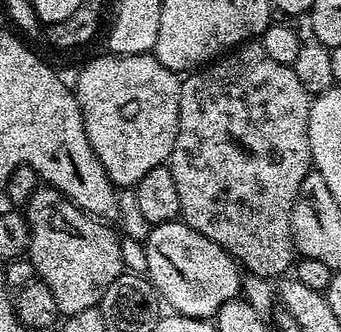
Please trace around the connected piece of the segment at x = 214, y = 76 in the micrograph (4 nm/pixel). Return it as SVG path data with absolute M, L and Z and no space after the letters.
M248 42L211 63L189 71L180 82L180 113L178 114L178 134L174 142L174 150L170 157L170 167L174 174L174 183L178 189L178 202L180 203L179 219L183 223L189 224L198 234L206 234L210 242L218 242L222 250L231 254L237 264L243 266L249 273L254 275L275 278L283 277L284 271L293 267L298 253L292 244L292 207L298 198L298 190L302 182L313 171L312 151L310 150L310 138L308 137L308 127L310 126L310 106L313 97L309 96L306 86L298 82L298 74L294 74L291 64L274 62L270 54L259 42Z

